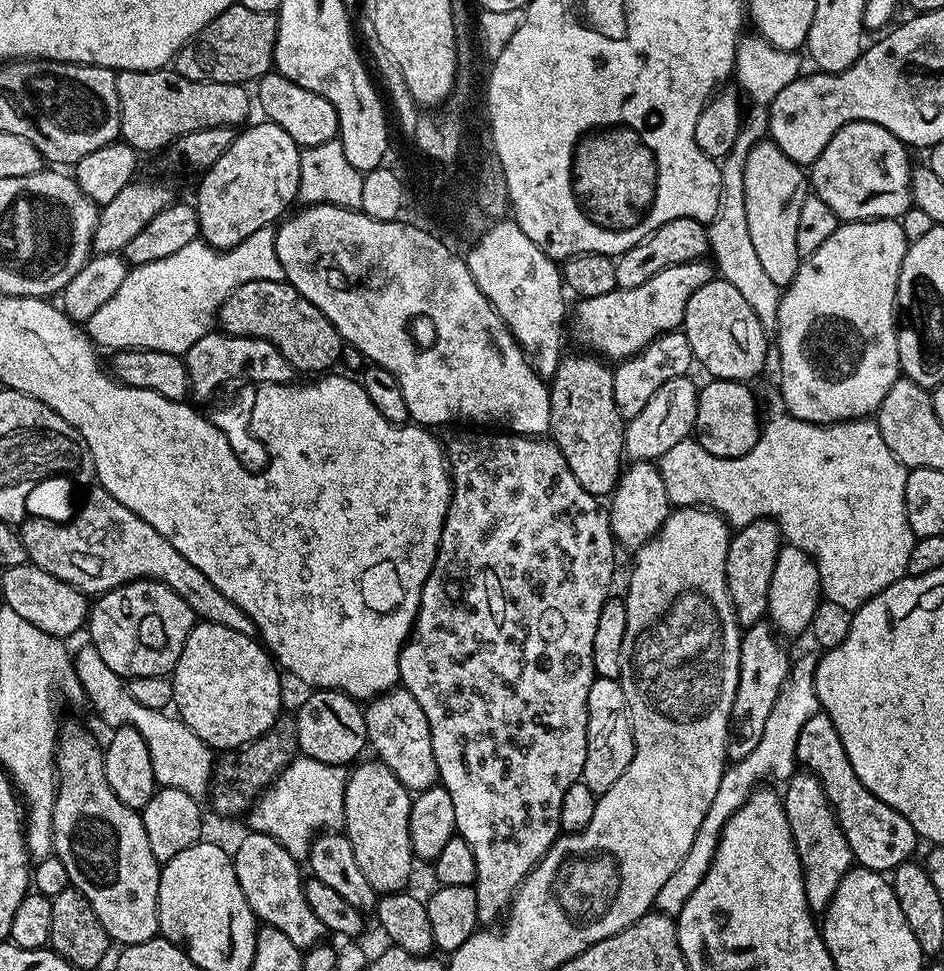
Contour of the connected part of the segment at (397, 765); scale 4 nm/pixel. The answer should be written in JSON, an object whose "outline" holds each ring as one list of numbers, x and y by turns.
{"outline":[[397,686,391,692,382,692,379,696,367,701,364,708,364,721,368,735,367,747,377,752,379,763,386,767,413,794,425,792,428,788,437,787,440,775,434,762,434,746,430,738,430,726,422,706,414,702,403,686]]}

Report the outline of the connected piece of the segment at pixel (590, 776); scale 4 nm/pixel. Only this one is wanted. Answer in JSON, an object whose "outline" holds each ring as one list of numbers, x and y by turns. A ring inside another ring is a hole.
{"outline":[[597,676,590,686,588,699,588,729,586,730,586,762,584,763,583,782,597,798,626,771,626,766,634,758,634,734,630,714,626,706,626,694,622,694,619,680]]}

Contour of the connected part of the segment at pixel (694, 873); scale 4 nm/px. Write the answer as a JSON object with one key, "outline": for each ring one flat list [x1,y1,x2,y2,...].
{"outline":[[809,646,800,657,795,657,788,673,788,681,780,692,778,702,774,702,774,710,770,710,770,718,766,722,766,734,762,734,762,742,758,742,758,750,754,754,746,754,744,760,733,760,727,765,722,774,722,782,718,782,718,794,714,794,714,802,710,802,710,810,706,810,706,818,702,818,702,826,690,854,670,874,666,886,658,890,655,911,662,912,673,918,679,916,682,906,698,890,698,882,706,878,706,870,710,870,710,862,718,850,718,842,726,822,738,811,750,798,750,794,765,783,764,776,773,772,780,782,787,781,793,772,797,771,798,761,796,747,798,746,798,734,802,734,802,726,806,726,809,718,814,718,816,712,821,711,816,693,816,667,820,661,821,653,815,647]]}

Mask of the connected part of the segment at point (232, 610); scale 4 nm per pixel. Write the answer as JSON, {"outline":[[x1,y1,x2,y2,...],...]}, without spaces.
{"outline":[[92,486,87,489,87,492,88,497,85,498,84,505,81,508,79,505,74,515,64,524,55,524,49,520,43,520,38,515,33,515,19,525,18,531,22,542,26,542,26,554,31,564,46,570,46,574,54,574,54,578,62,578,62,582,74,586,92,598,99,596,102,592,116,589,120,585,129,584,130,581,156,580,170,586,186,602,192,614,199,621,227,626,251,637,257,633,249,616,244,611,238,610,238,606,230,602,196,566,191,565,182,554,179,554,178,550,174,549,174,546,162,537,154,526,150,526,148,522,142,522,138,514,128,510,105,488]]}

